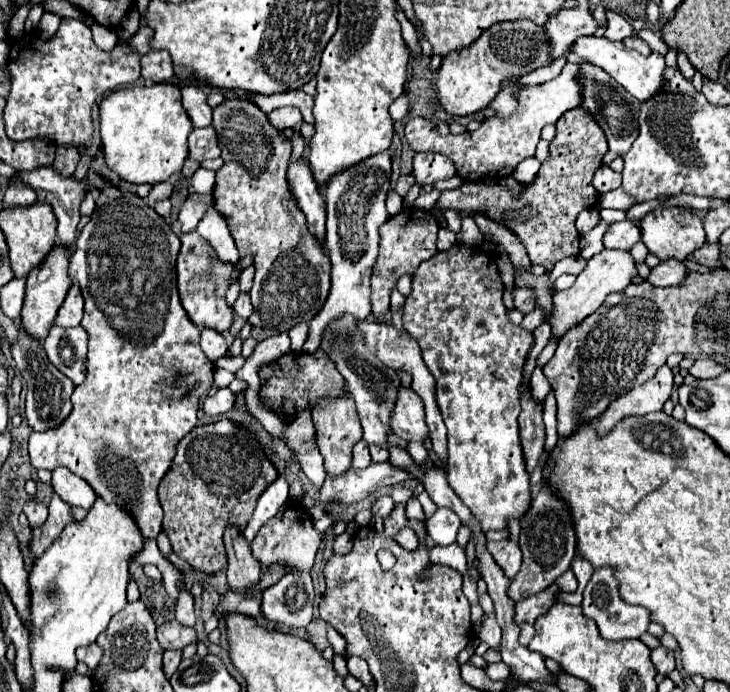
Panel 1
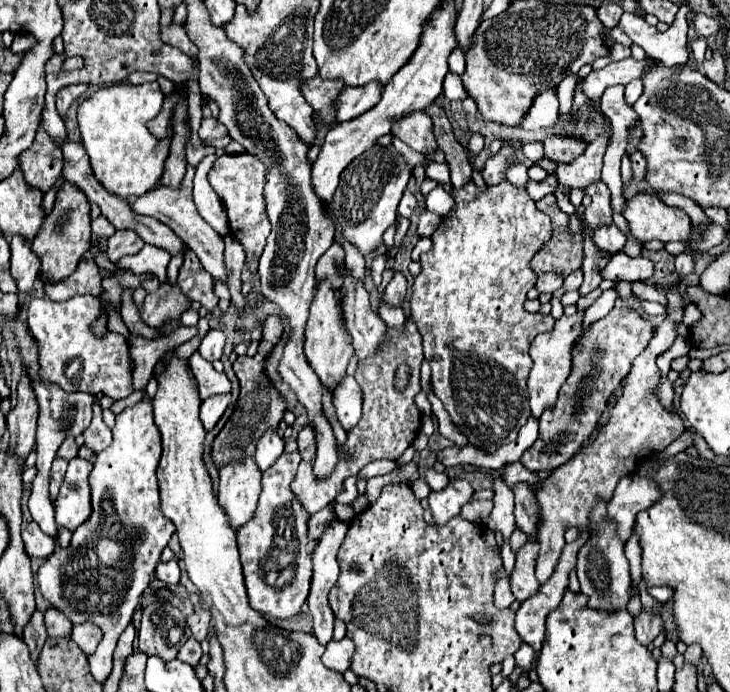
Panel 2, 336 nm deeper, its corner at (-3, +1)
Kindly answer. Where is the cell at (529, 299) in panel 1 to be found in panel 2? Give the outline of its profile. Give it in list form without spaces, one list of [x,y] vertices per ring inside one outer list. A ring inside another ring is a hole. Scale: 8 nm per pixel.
[[[543,273],[543,275],[539,275],[535,287],[537,287],[541,293],[553,293],[553,291],[557,291],[561,285],[563,285],[563,277],[559,277],[557,273]]]

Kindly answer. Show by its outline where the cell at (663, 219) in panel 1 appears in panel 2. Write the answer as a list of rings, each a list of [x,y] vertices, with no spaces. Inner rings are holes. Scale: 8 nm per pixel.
[[[637,193],[625,201],[623,217],[629,225],[631,235],[641,241],[659,239],[667,241],[683,241],[691,229],[691,219],[681,209],[665,205],[653,193]]]

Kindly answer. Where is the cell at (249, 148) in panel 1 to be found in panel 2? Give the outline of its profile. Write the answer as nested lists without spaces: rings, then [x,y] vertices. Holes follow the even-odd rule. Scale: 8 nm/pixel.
[[[225,153],[225,155],[217,157],[215,165],[209,171],[209,183],[215,189],[215,193],[221,197],[225,211],[229,215],[231,233],[247,251],[247,265],[249,265],[251,273],[257,273],[259,253],[263,251],[265,239],[271,229],[267,211],[265,211],[265,197],[263,197],[265,175],[267,175],[267,167],[249,153],[241,153],[241,155]]]

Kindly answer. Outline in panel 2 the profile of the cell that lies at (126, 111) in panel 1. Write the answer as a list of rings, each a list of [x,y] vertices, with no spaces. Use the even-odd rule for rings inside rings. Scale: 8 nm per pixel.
[[[155,81],[143,85],[115,83],[95,91],[79,105],[77,123],[81,131],[81,143],[89,155],[95,177],[109,193],[131,199],[151,191],[159,183],[171,141],[155,139],[147,131],[145,123],[157,117],[163,97],[165,95]]]

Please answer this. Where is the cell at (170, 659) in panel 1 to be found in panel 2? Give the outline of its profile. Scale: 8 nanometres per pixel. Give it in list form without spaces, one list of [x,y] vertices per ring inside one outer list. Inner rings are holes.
[[[191,637],[191,639],[189,639],[189,641],[179,649],[177,659],[181,659],[183,663],[187,663],[187,665],[191,665],[191,667],[195,667],[195,665],[199,665],[201,655],[203,655],[203,651],[201,651],[199,641],[195,641],[195,639]]]

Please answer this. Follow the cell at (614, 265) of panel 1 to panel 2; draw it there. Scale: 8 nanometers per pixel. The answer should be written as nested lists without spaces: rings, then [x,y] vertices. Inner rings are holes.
[[[575,313],[571,317],[563,315],[559,321],[555,321],[555,327],[549,333],[537,335],[535,341],[531,343],[529,353],[533,359],[533,367],[531,367],[531,373],[527,379],[527,389],[529,389],[531,417],[535,417],[535,419],[539,419],[545,409],[553,409],[553,405],[557,401],[557,393],[571,373],[571,349],[573,349],[573,341],[581,333],[581,321],[583,321],[583,313]]]

